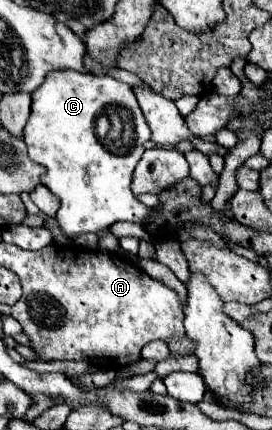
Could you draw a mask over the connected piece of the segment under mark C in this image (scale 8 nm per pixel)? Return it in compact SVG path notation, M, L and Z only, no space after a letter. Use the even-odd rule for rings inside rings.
M53 71L47 75L43 85L31 93L31 117L25 125L23 141L27 143L29 159L45 167L41 183L61 199L57 221L69 239L75 239L81 233L89 231L97 233L105 227L111 227L117 221L133 221L133 223L149 221L151 209L145 207L139 199L135 199L135 195L131 193L133 169L139 163L149 137L151 131L145 125L145 117L133 95L133 89L127 83L113 79L111 75ZM101 115L107 115L111 121L109 133L105 133L103 137L95 133L97 119Z

